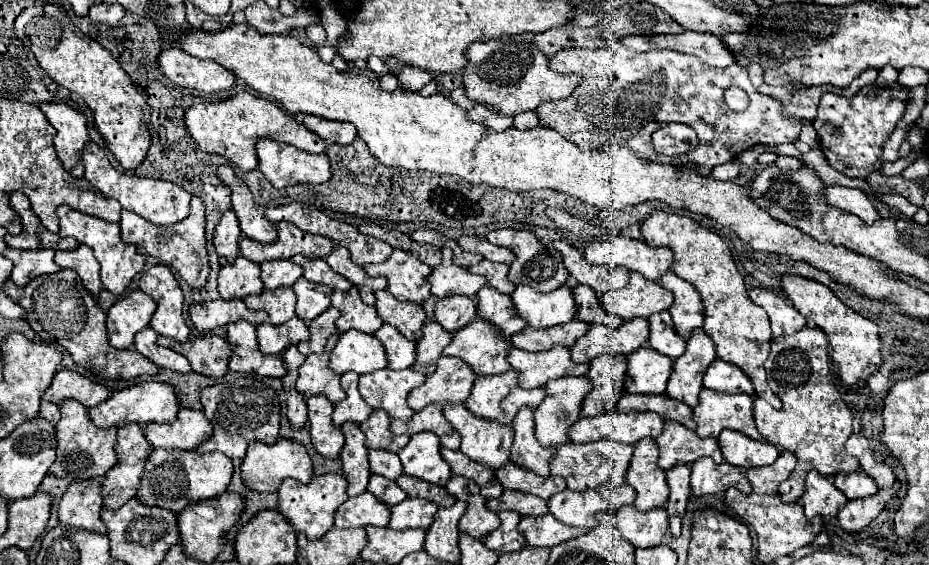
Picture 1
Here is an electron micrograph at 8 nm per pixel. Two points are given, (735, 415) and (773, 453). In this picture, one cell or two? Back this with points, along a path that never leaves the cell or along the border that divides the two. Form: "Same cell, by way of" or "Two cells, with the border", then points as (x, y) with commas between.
Two cells, with the border (717, 439), (719, 437), (719, 434), (722, 431), (726, 430), (742, 432), (744, 435), (748, 436), (748, 439), (758, 441), (762, 439)

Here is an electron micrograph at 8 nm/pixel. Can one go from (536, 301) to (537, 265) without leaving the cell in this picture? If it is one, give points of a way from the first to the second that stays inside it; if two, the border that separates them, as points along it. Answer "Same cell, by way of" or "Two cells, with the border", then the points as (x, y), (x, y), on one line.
Two cells, with the border (516, 285), (531, 286), (531, 288), (534, 288), (537, 292), (552, 292), (559, 288), (559, 286), (563, 286), (563, 284), (570, 282)

